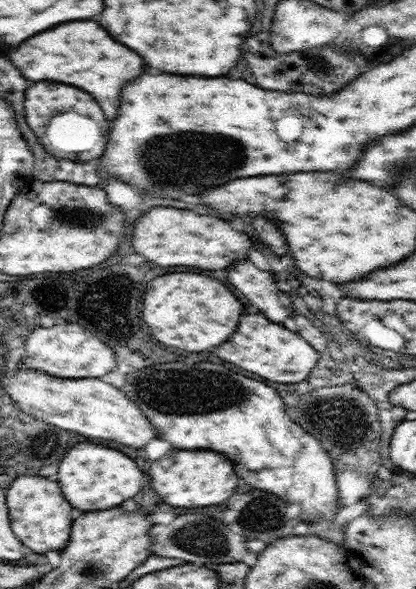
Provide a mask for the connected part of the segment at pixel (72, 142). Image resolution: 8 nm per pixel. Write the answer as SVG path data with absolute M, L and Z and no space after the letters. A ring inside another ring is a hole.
M49 80L33 84L24 94L23 115L47 154L86 163L92 158L101 158L105 153L112 122L105 118L99 104L81 88L55 84ZM53 146L59 150L53 152Z

